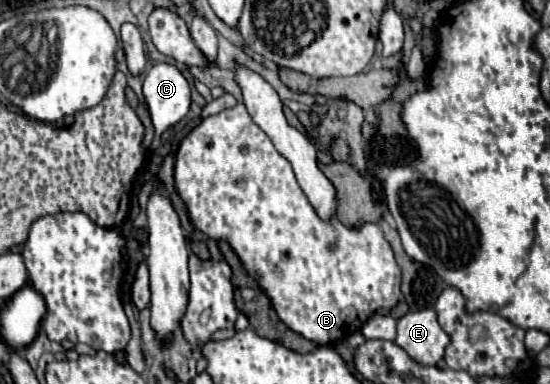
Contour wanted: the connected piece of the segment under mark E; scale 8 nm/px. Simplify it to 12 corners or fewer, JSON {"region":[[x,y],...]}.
{"region":[[433,308],[397,320],[395,344],[435,366],[449,344]]}

